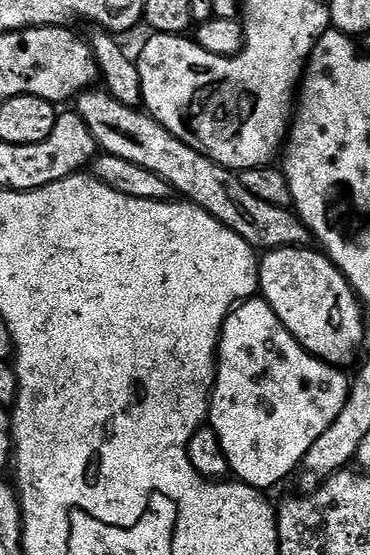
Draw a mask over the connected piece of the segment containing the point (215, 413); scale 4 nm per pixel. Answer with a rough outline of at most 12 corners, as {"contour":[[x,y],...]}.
{"contour":[[256,296],[223,322],[209,425],[271,492],[350,377]]}

